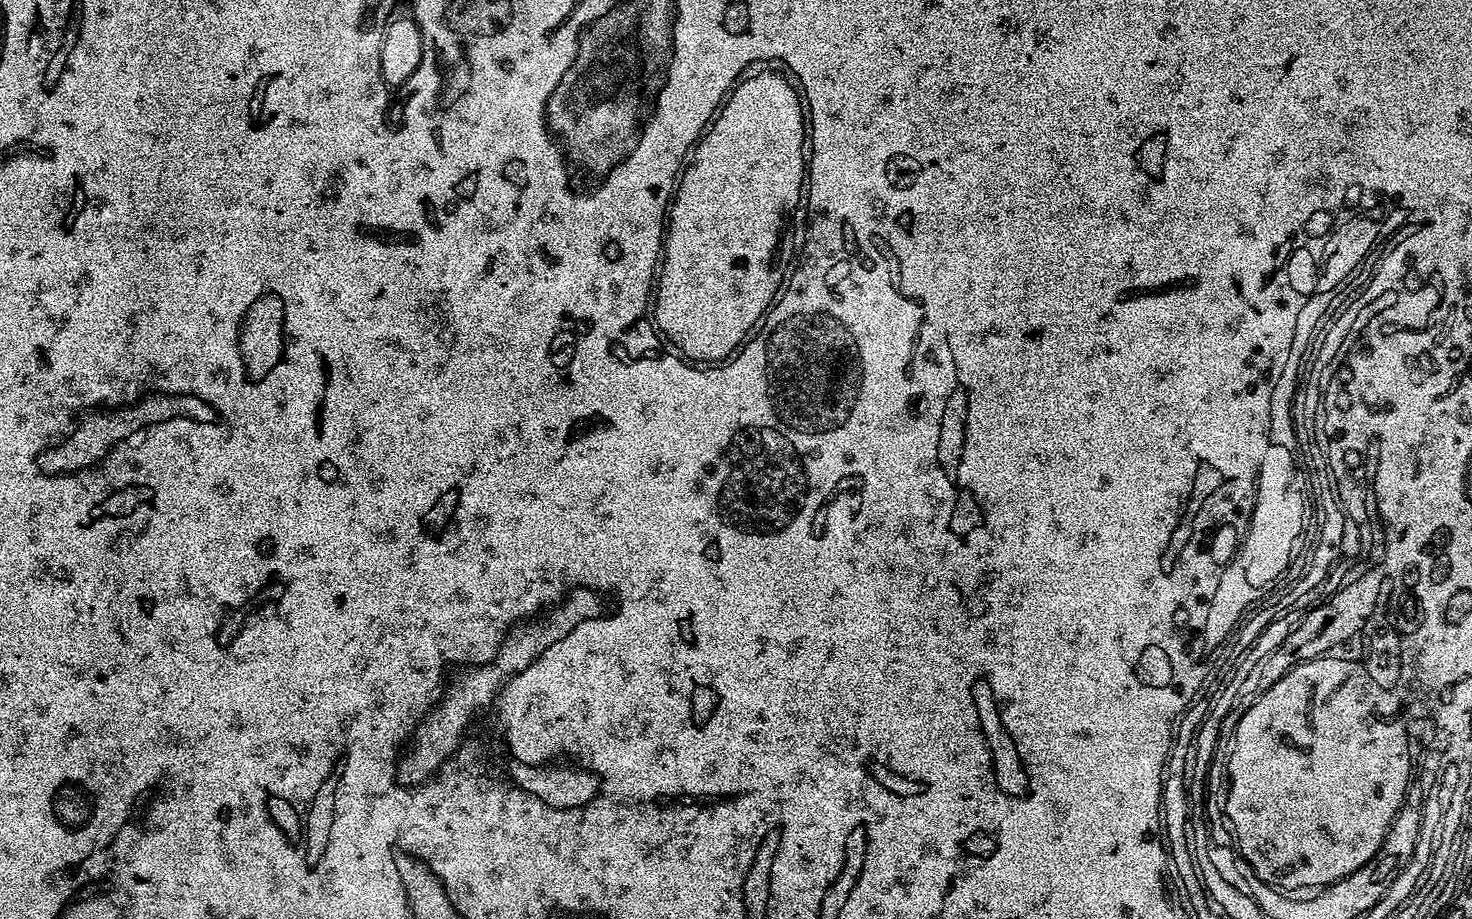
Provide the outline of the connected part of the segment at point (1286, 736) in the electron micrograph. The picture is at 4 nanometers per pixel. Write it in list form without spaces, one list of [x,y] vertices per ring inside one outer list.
[[[1329,658],[1328,661],[1322,662],[1306,662],[1305,664],[1295,664],[1282,678],[1278,678],[1278,682],[1274,682],[1274,686],[1270,686],[1263,692],[1257,700],[1250,705],[1249,708],[1243,709],[1239,713],[1240,721],[1236,724],[1236,737],[1232,740],[1232,753],[1228,756],[1228,797],[1224,800],[1224,812],[1228,815],[1228,820],[1232,823],[1232,832],[1236,835],[1234,841],[1235,847],[1238,849],[1244,860],[1252,867],[1254,874],[1262,881],[1263,884],[1268,884],[1277,890],[1292,890],[1288,888],[1312,888],[1311,890],[1323,890],[1329,884],[1337,884],[1339,880],[1345,880],[1350,874],[1354,874],[1362,866],[1366,866],[1378,854],[1378,850],[1384,845],[1384,840],[1388,837],[1388,832],[1392,828],[1392,822],[1396,819],[1400,808],[1404,805],[1408,794],[1409,787],[1414,779],[1414,752],[1412,756],[1412,748],[1408,743],[1411,742],[1413,733],[1408,727],[1401,724],[1395,724],[1396,704],[1385,700],[1383,694],[1380,692],[1379,686],[1374,683],[1374,677],[1371,674],[1366,674],[1363,668],[1355,668],[1353,664],[1339,664],[1333,662]]]

